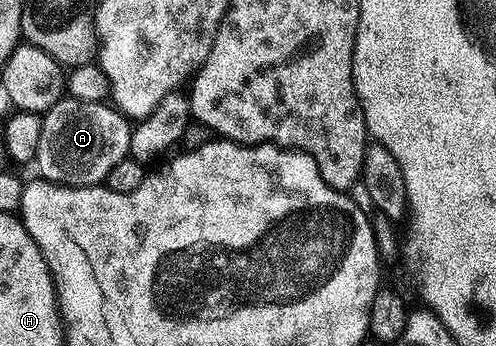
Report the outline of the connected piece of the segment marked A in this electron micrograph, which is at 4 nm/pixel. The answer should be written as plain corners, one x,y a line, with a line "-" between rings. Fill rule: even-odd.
68,95
62,96
42,116
43,130
39,135
39,151
35,167
39,169
40,178
57,185
91,186
102,184
108,180
112,167
129,156
130,120
114,106
100,101
77,101

